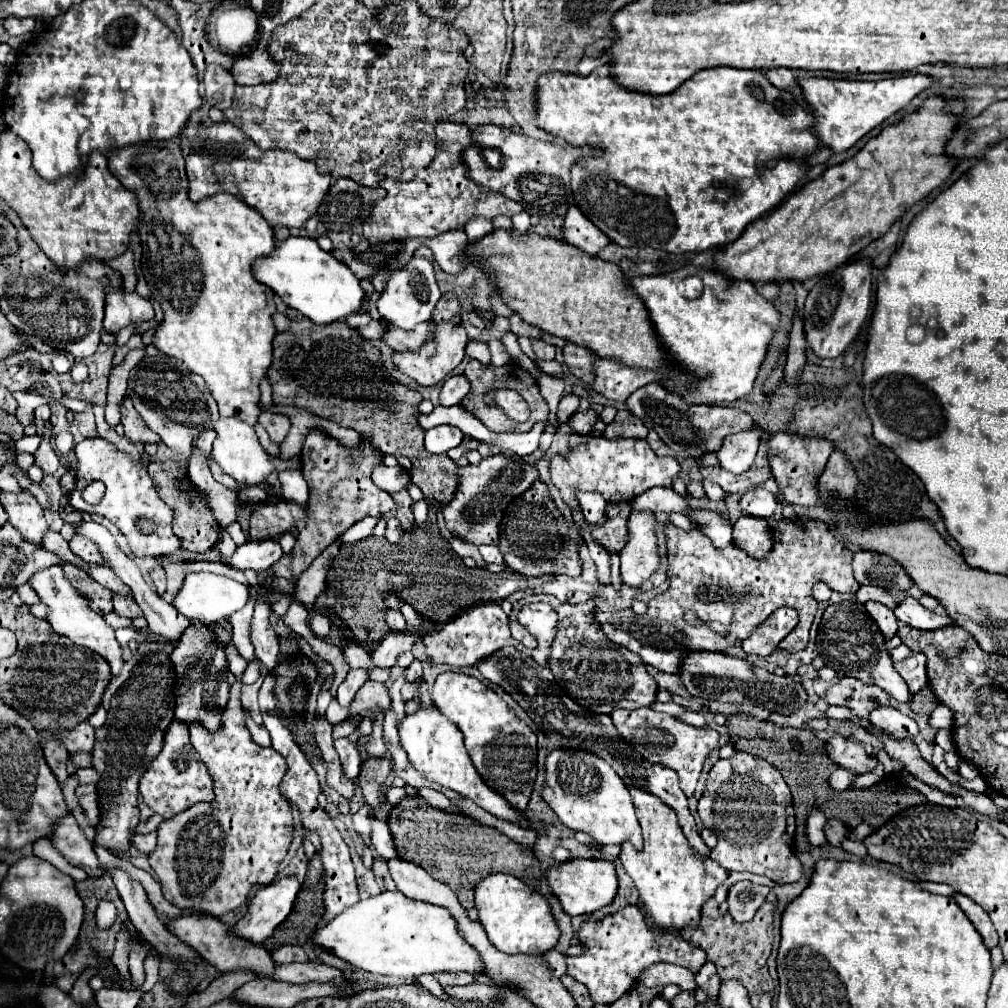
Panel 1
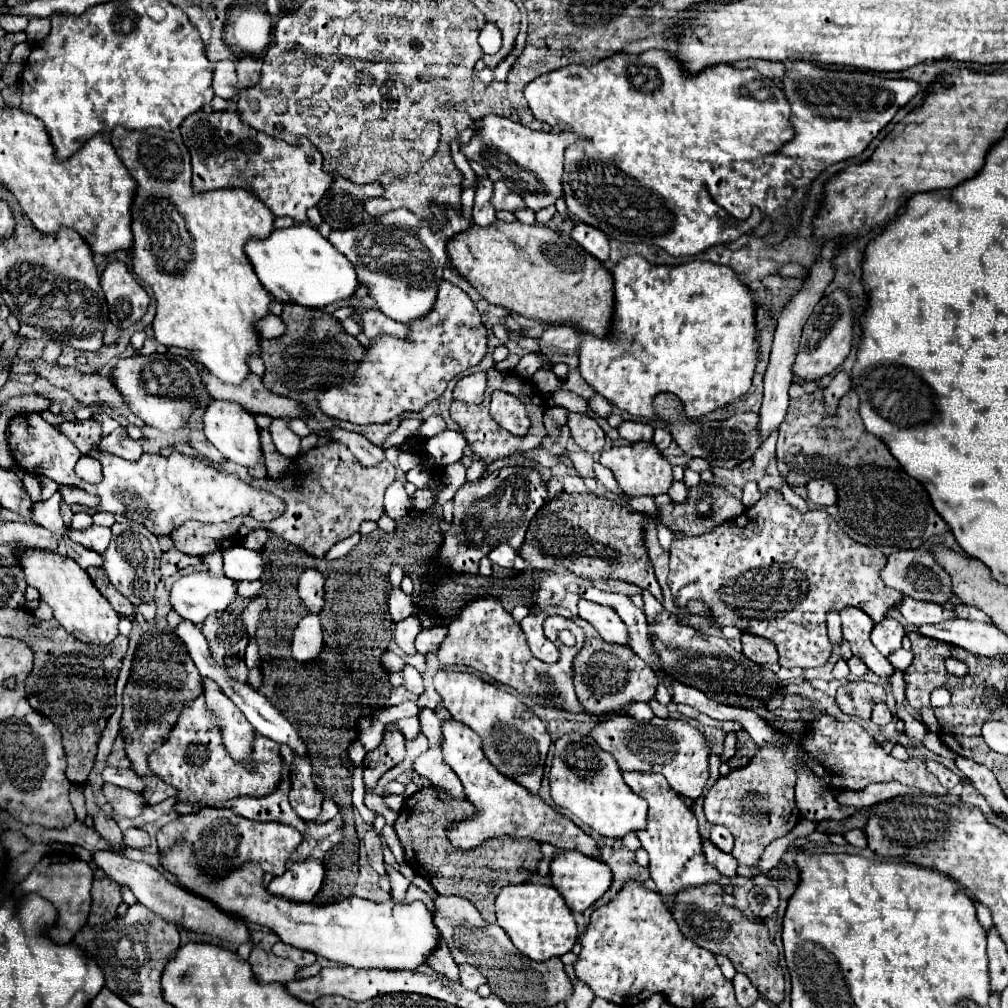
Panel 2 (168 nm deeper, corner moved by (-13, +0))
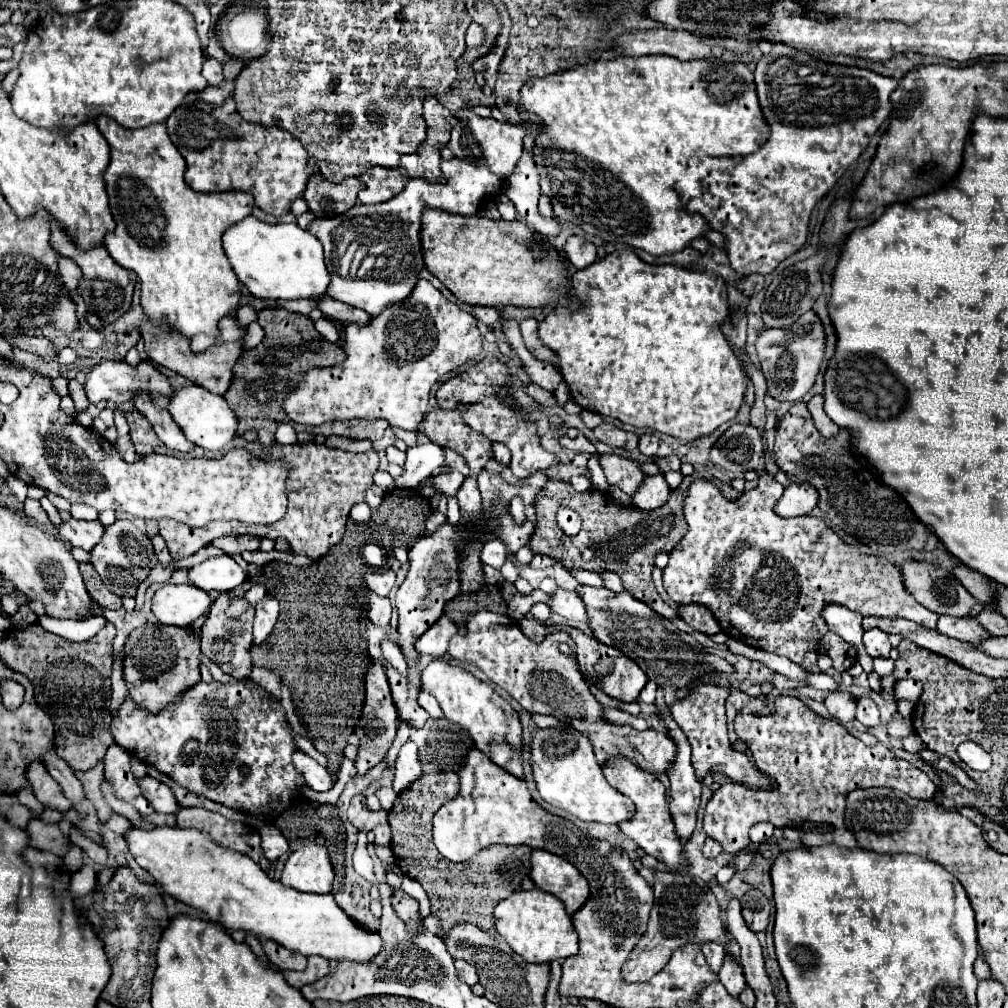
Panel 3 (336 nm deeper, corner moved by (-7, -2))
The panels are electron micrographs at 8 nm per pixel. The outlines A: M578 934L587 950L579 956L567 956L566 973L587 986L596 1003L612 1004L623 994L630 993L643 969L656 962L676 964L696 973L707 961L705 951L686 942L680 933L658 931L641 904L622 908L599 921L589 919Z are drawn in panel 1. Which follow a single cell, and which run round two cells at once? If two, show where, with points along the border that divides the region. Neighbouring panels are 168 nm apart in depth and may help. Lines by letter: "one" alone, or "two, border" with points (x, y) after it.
A: one

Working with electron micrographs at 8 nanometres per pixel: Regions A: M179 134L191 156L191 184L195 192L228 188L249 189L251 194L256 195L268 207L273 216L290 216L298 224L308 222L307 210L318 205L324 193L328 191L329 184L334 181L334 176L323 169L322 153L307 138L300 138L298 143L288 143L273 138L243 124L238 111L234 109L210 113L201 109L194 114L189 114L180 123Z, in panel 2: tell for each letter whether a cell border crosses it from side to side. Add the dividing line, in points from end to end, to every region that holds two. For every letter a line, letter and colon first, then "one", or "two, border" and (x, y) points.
A: one

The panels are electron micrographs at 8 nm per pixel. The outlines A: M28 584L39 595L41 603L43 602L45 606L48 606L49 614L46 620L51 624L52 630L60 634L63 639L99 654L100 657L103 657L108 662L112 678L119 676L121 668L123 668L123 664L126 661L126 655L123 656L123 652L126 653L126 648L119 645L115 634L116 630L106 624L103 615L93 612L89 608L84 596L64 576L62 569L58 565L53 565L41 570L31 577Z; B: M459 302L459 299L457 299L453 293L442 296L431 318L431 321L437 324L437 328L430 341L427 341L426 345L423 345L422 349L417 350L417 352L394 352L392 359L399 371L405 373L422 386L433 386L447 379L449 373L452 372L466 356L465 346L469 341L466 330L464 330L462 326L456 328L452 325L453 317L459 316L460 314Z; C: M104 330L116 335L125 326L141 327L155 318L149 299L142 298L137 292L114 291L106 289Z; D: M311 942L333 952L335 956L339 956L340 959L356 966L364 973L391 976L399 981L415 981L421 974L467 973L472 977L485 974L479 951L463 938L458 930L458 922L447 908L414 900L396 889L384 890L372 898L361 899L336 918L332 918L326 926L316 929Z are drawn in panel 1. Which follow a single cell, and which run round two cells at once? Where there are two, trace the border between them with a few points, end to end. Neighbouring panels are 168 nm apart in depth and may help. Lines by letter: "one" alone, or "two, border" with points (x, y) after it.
A: one
B: one
C: one
D: one

